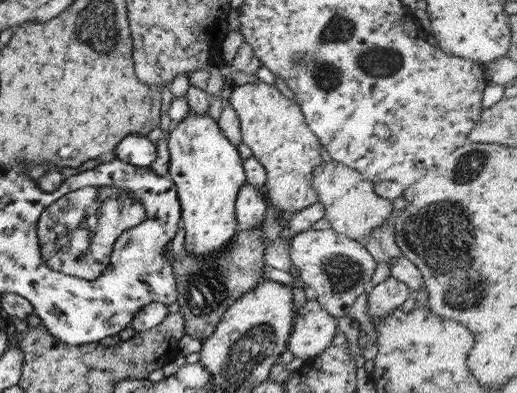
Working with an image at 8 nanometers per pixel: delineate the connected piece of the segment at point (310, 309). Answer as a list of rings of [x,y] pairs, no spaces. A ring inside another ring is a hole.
[[[313,299],[294,313],[285,349],[304,362],[319,355],[336,334],[337,320]]]

